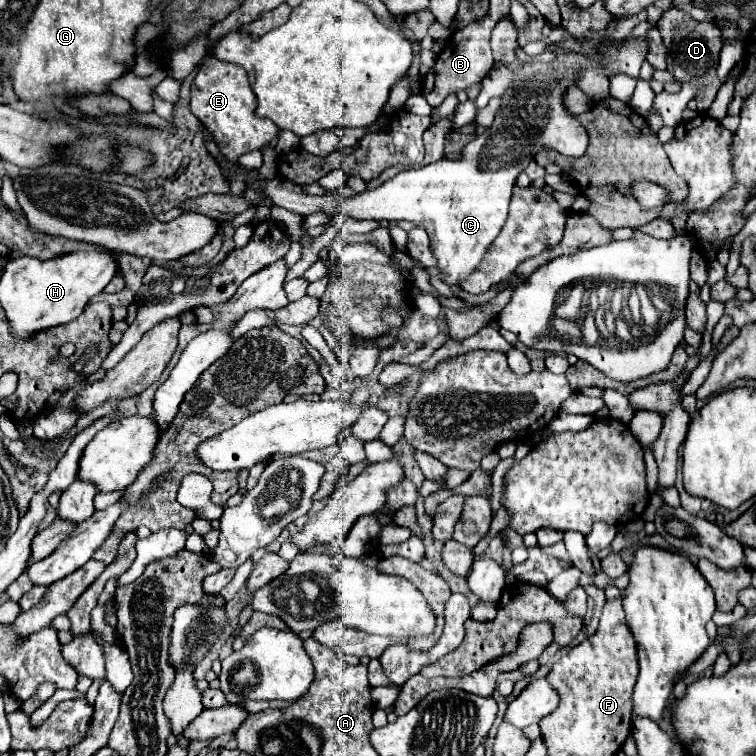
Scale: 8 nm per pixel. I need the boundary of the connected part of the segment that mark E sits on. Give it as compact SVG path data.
M212 54L204 56L192 82L190 110L202 124L206 124L206 128L214 134L220 152L232 162L236 162L236 158L244 152L260 150L278 134L278 128L270 118L260 118L256 114L256 94L252 94L246 70L232 62L220 62Z

